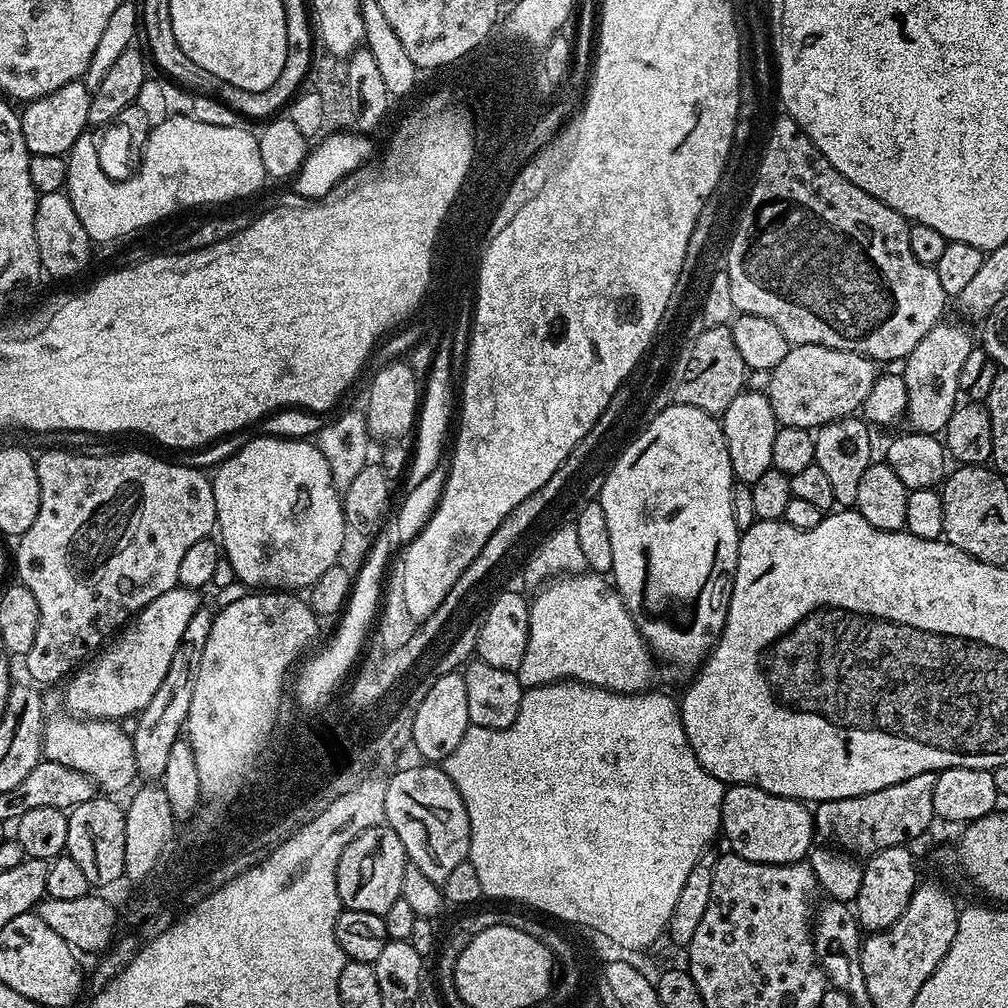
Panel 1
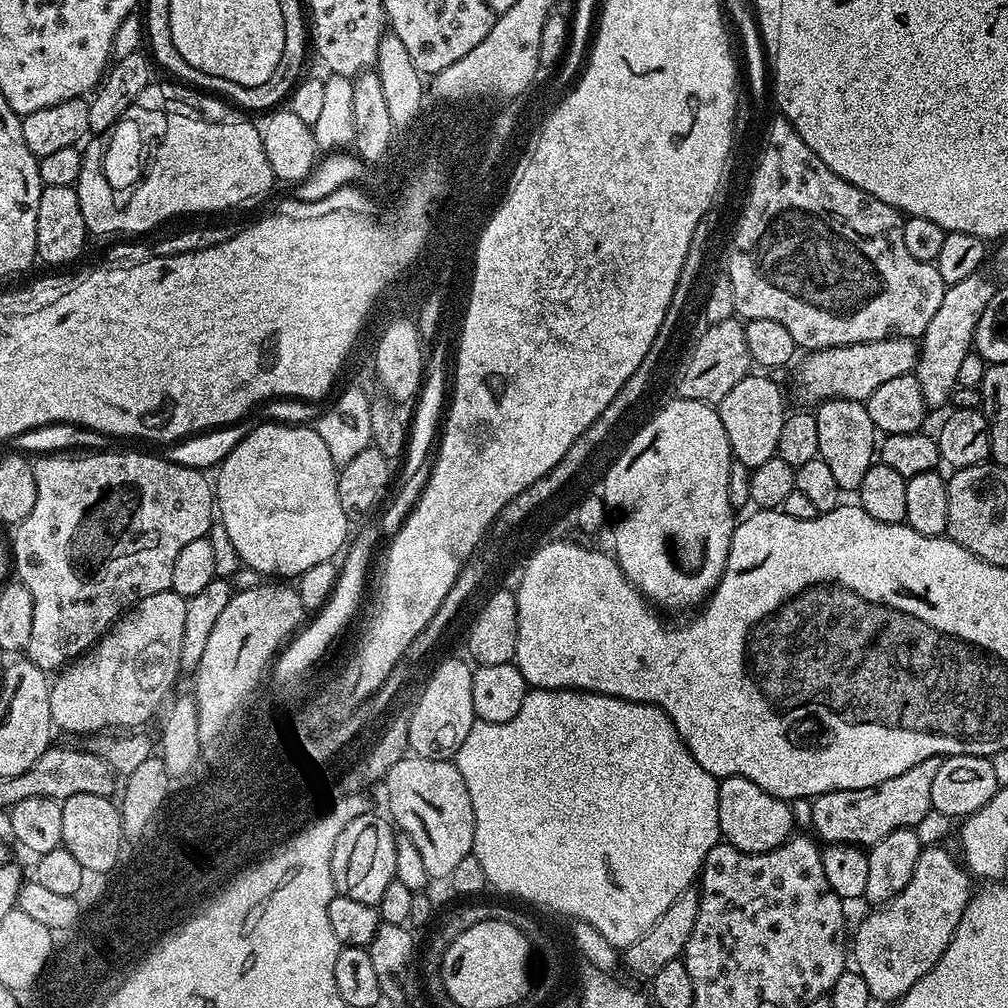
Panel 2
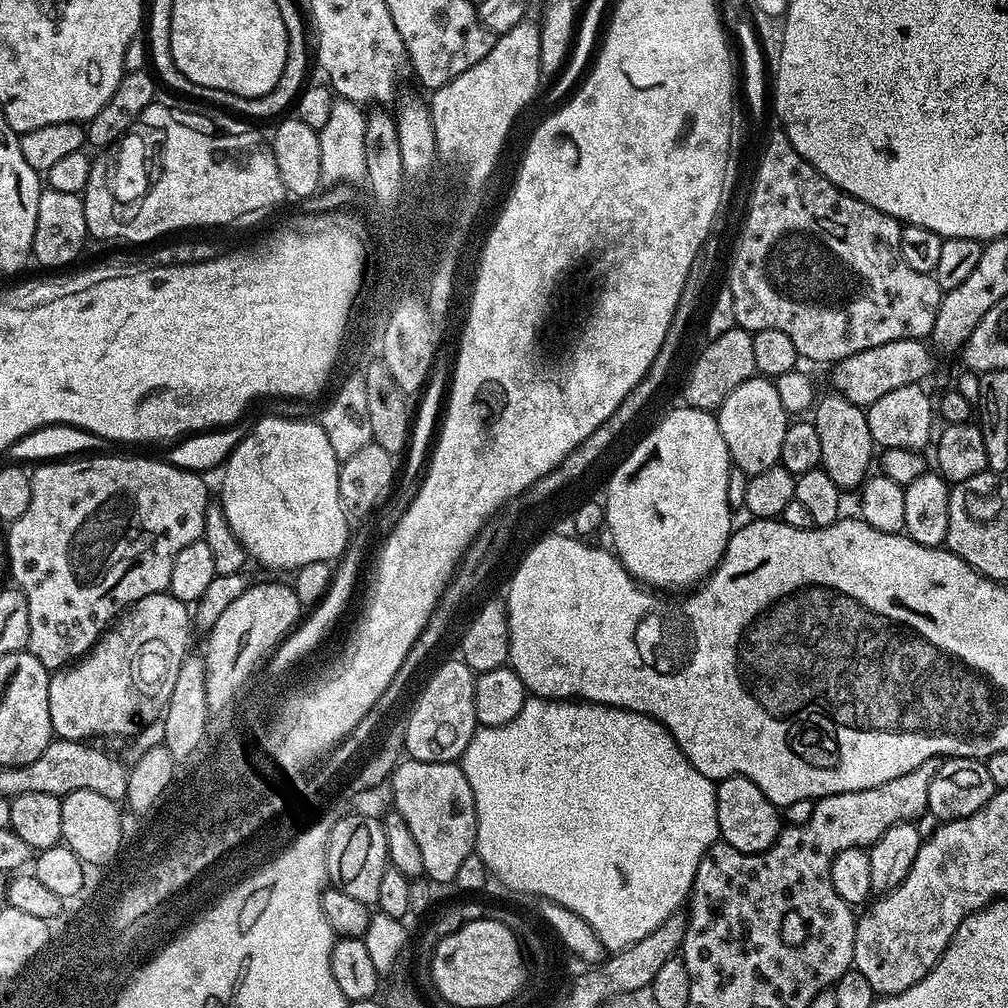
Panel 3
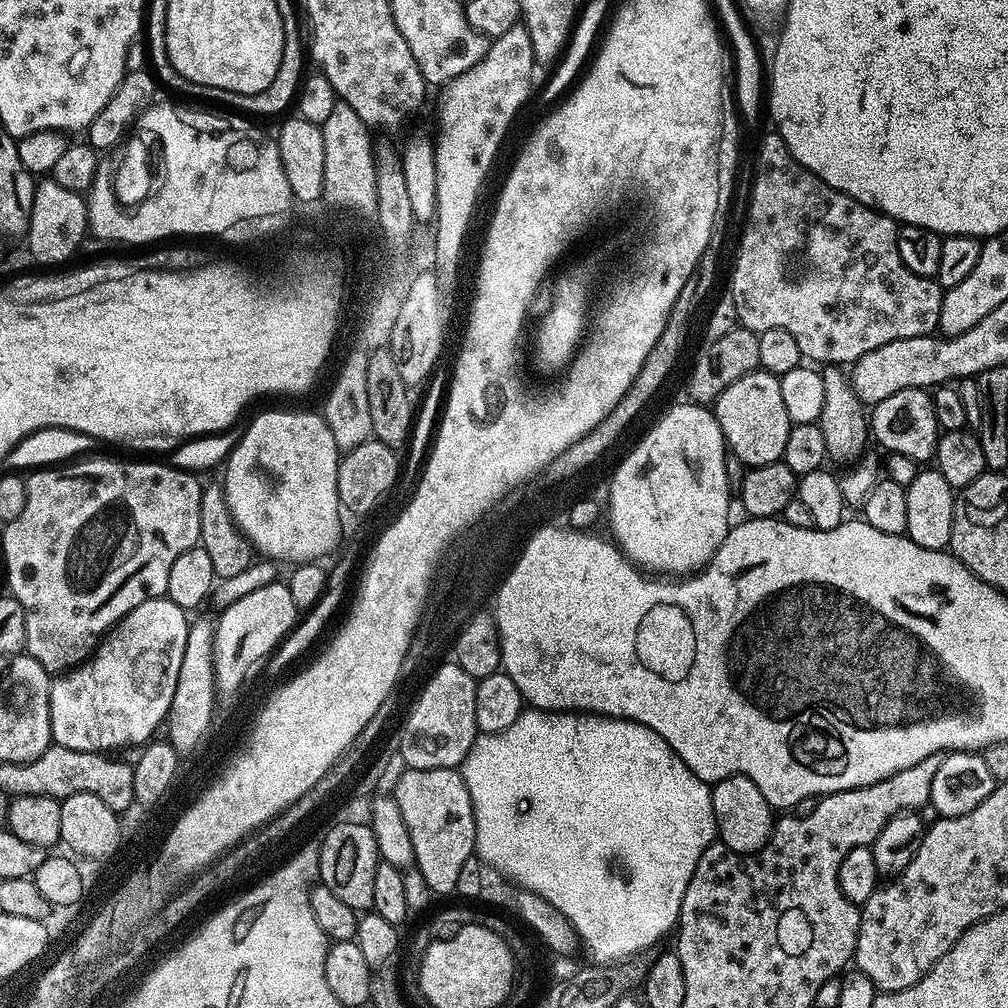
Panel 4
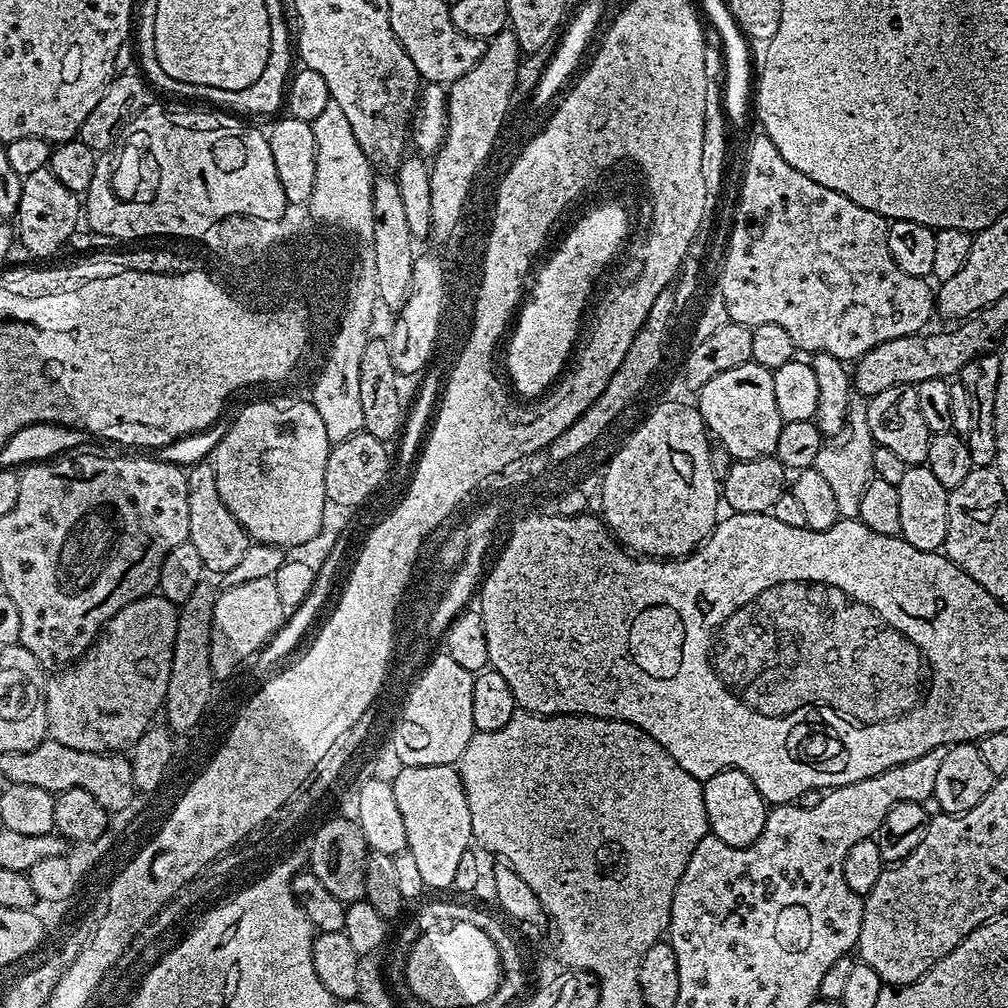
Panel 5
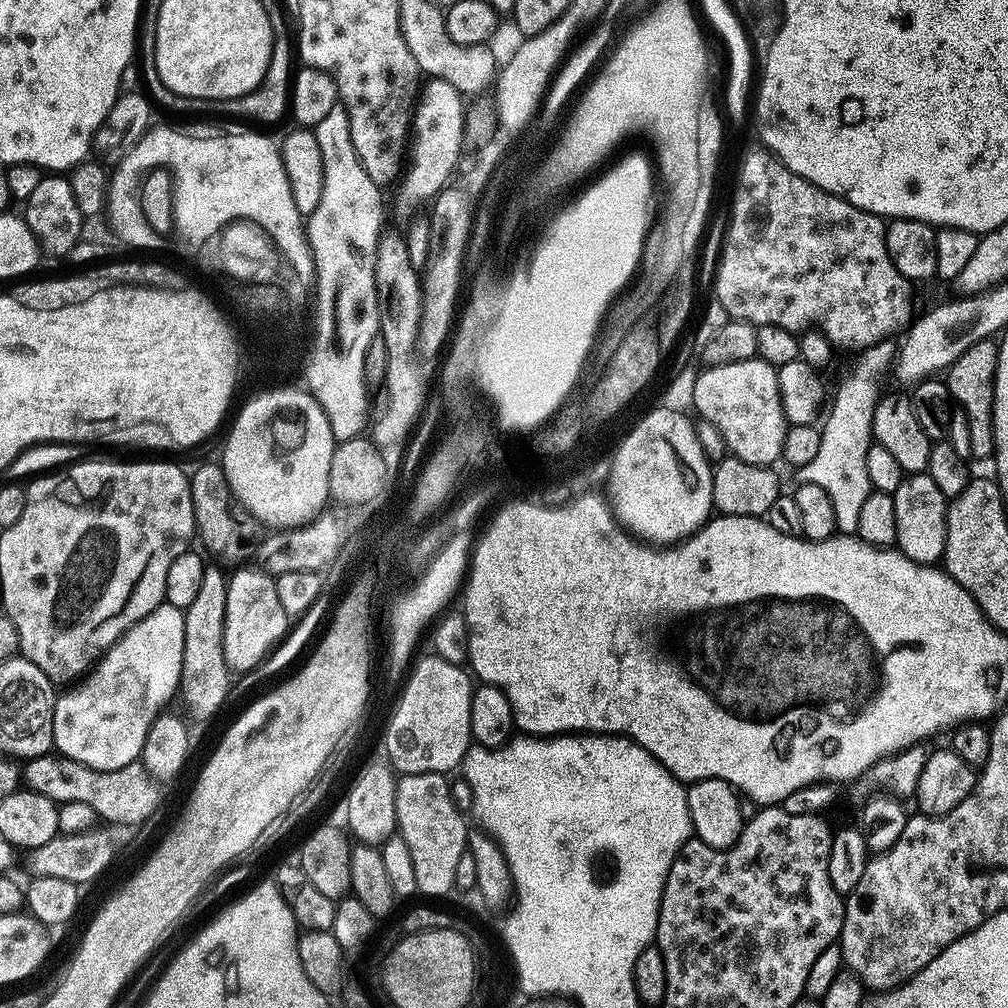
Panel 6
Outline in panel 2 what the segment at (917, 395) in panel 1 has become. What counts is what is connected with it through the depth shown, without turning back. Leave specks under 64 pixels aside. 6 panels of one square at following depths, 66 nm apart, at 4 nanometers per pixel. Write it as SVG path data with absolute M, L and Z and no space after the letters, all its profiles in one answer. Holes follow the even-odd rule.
M974 275L957 284L947 285L942 306L938 306L934 318L930 318L930 326L926 326L924 335L919 337L914 375L929 409L942 407L951 398L952 391L957 391L958 370L968 352L973 351L976 327L990 295L990 287L980 279L979 275Z

